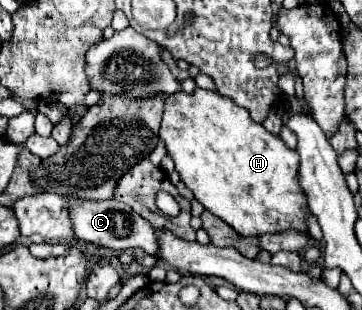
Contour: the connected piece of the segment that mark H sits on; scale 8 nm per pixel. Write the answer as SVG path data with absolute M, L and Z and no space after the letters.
M195 89L193 95L183 91L171 95L165 99L159 137L163 139L169 157L175 161L175 169L179 171L181 181L193 191L195 199L215 217L231 225L239 235L257 237L263 233L279 233L289 229L309 233L307 195L299 185L299 155L289 149L277 135L255 123L249 117L249 111L237 107L231 99L205 89Z

